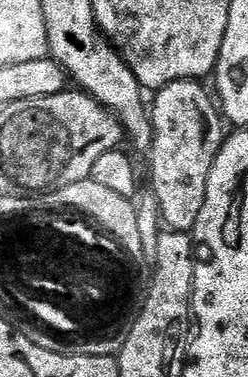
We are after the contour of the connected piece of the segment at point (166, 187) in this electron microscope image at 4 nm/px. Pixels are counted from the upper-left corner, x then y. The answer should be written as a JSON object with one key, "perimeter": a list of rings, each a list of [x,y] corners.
{"perimeter":[[[196,79],[175,81],[155,94],[156,102],[151,102],[152,119],[152,185],[150,191],[157,197],[160,208],[160,220],[173,233],[191,234],[198,223],[198,215],[202,211],[202,203],[206,203],[206,183],[210,175],[210,167],[214,167],[214,159],[226,140],[225,122],[214,100],[213,94],[203,89]]]}

